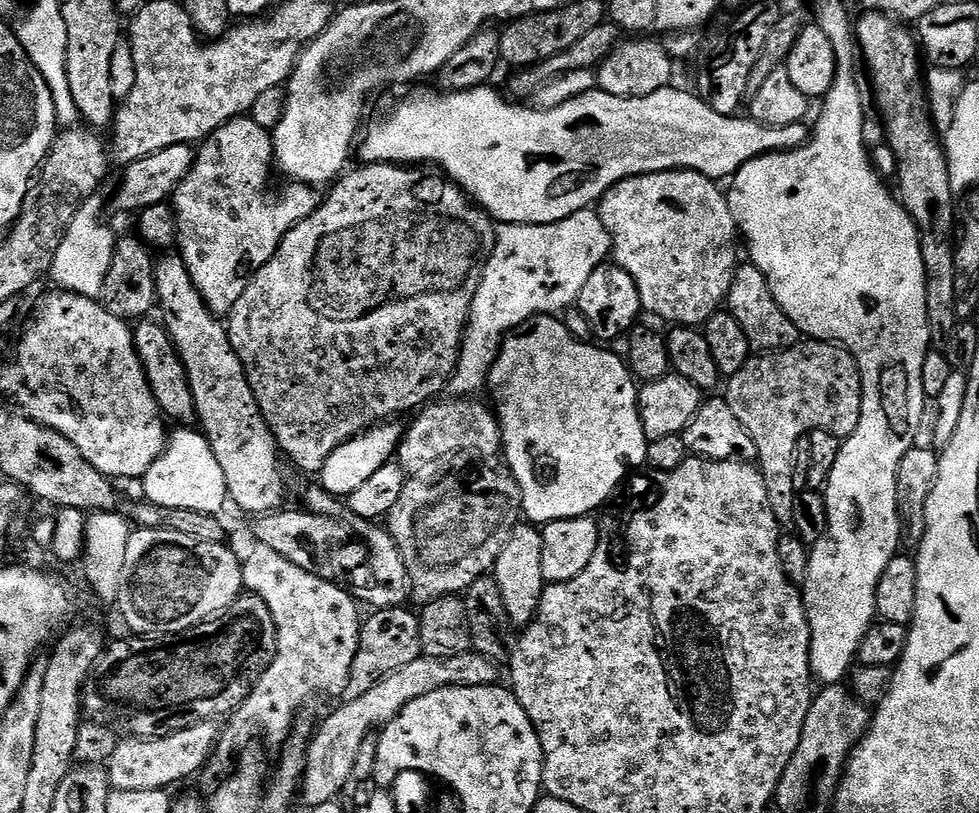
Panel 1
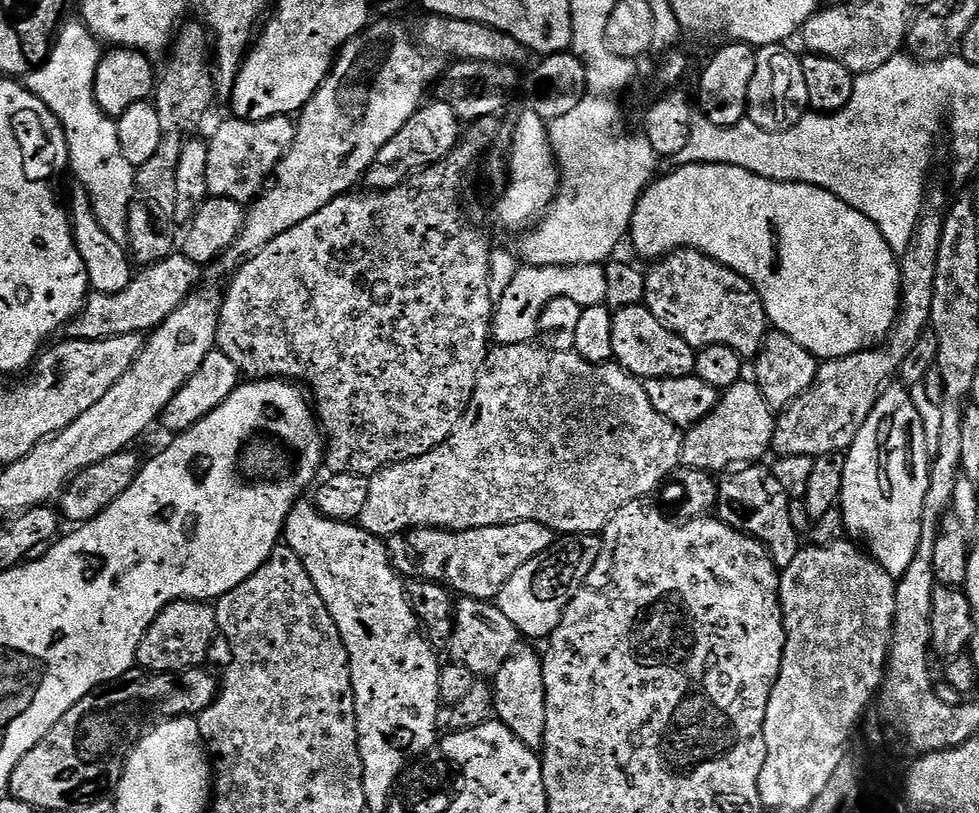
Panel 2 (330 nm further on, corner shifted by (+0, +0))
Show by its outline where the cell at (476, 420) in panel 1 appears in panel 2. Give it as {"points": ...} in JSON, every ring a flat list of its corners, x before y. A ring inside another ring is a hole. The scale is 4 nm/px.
{"points":[[539,343,527,344,496,344,489,347,488,356,480,370,474,394,465,406,462,418,456,424,456,429,437,448,431,448,426,454,409,460,399,460,397,464,372,473,368,485,370,498,366,506,362,506,359,525,370,534,387,538,405,532,411,528,448,528,452,532,474,530,486,526,502,526,529,520,551,528,553,533,567,534,600,534,605,526,626,506,635,500,651,497,651,492,659,486,660,480,673,475,681,467,680,445,682,443,681,429,670,423,654,406,650,406,650,398,646,398,646,390,639,376,631,376,626,369,615,362,607,364,592,364,582,358,575,350,570,352,555,352,540,347]]}

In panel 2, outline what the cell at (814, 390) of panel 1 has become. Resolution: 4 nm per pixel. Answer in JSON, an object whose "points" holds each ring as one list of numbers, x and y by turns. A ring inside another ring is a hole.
{"points":[[932,190,927,193,920,220,912,230,910,244,898,256,902,293,900,311,896,313,896,322,882,346,826,360,817,367,811,386,776,416,772,448,777,457,808,455,815,458,831,452,847,453,858,430,862,430,866,418,870,418,870,410,874,410,881,392,889,387,891,380,888,379,899,373,906,354,914,350,914,342,929,331,938,242,942,242,944,214,949,203,950,196,944,192]]}

